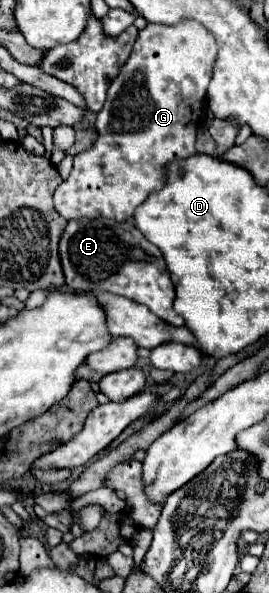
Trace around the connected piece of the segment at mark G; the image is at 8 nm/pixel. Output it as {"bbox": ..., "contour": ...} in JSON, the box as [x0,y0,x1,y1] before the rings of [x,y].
{"bbox":[55,20,217,222],"contour":[[[179,20],[173,26],[147,24],[139,30],[131,56],[121,66],[121,72],[107,90],[103,110],[97,114],[97,142],[75,156],[71,176],[55,190],[55,208],[63,218],[113,218],[123,222],[133,216],[133,210],[145,202],[151,192],[157,192],[167,182],[167,166],[173,160],[185,160],[195,150],[195,136],[203,118],[207,86],[213,78],[217,60],[217,44],[213,34],[197,20]]]}

